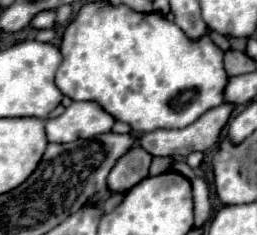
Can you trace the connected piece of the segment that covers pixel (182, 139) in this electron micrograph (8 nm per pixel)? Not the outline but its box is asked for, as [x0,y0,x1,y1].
[138,102,232,156]

